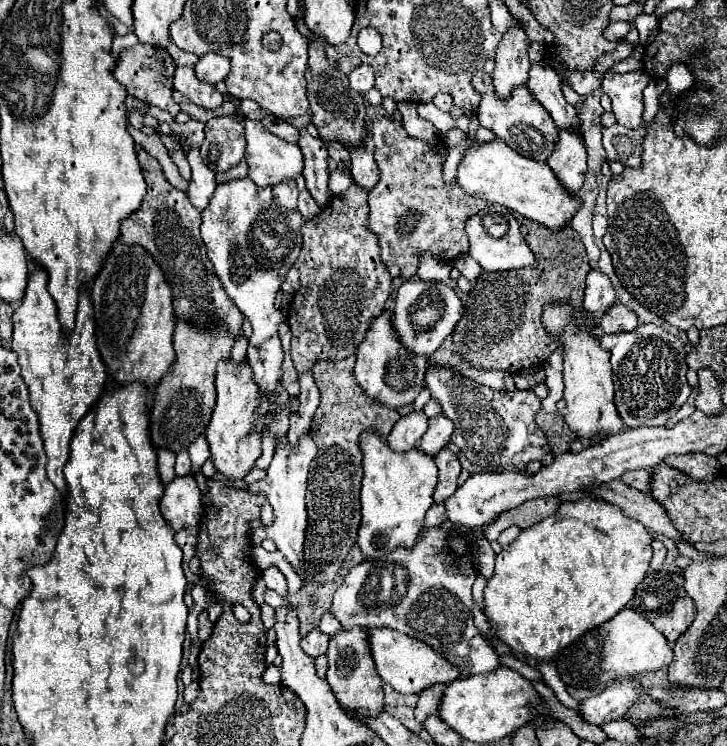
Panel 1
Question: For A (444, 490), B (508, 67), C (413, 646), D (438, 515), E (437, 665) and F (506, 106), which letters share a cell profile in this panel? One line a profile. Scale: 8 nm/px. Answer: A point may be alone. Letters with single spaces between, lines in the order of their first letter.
A
B
C E
D
F

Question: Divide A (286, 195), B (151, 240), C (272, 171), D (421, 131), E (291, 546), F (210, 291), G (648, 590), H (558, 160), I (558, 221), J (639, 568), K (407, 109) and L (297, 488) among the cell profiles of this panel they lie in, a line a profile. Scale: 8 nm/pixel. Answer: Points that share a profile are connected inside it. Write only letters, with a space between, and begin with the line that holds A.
A
B F
C
D K
E L
G
H
I
J

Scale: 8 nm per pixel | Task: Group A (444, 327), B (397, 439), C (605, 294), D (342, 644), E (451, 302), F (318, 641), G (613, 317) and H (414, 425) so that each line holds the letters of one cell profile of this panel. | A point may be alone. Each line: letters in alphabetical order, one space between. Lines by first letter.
A E
B H
C
D
F
G

